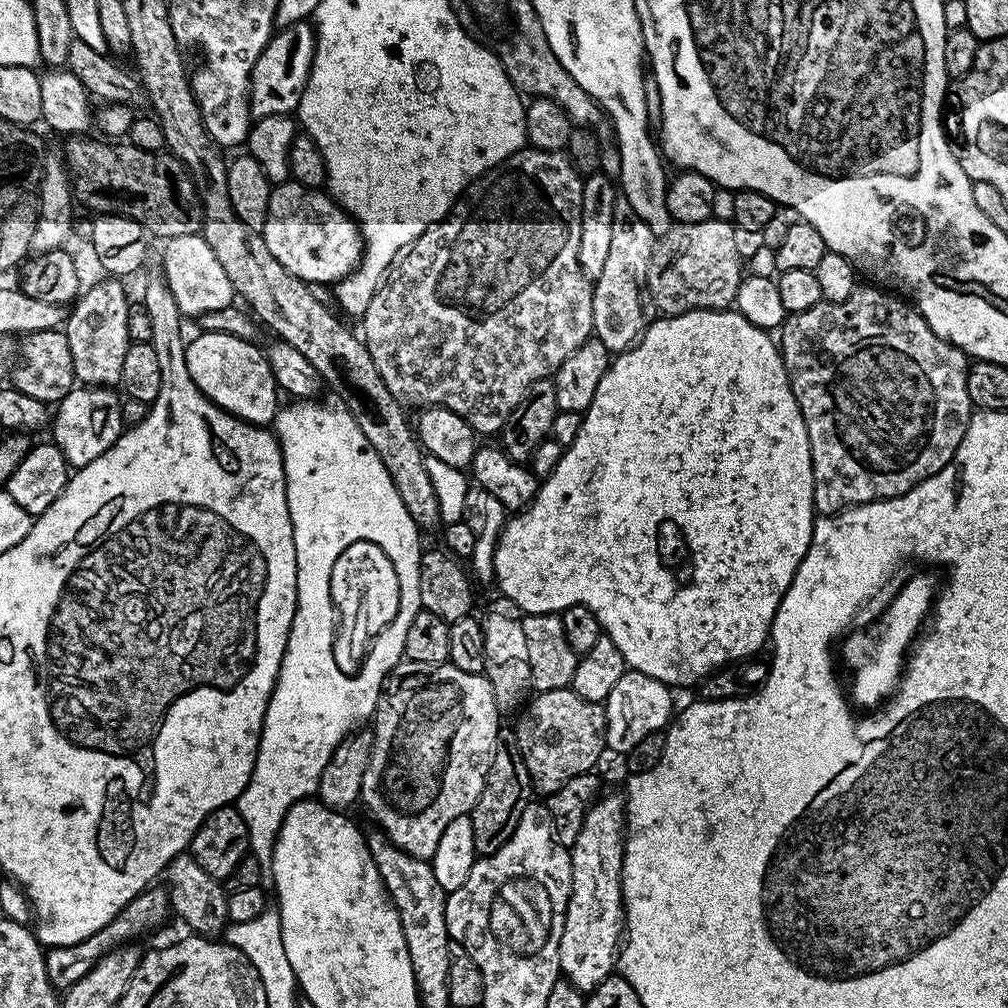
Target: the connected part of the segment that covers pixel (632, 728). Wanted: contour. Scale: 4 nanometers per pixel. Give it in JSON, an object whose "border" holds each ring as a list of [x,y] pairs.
{"border":[[[625,671],[622,678],[618,678],[614,690],[610,690],[607,700],[604,701],[606,714],[605,745],[620,754],[626,754],[646,738],[646,734],[667,729],[673,719],[672,712],[673,689],[667,684],[658,682],[641,672]]]}

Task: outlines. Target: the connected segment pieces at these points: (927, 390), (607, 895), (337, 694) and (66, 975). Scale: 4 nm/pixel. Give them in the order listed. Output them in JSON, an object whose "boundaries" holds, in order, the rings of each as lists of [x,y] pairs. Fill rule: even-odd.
{"boundaries":[[[[857,286],[844,300],[824,300],[810,306],[810,310],[793,312],[778,329],[778,347],[784,357],[784,368],[788,372],[788,384],[798,402],[800,412],[808,427],[808,441],[812,451],[812,473],[814,474],[814,502],[820,516],[834,516],[845,508],[857,504],[869,504],[890,496],[906,494],[926,478],[936,476],[954,458],[958,446],[972,420],[974,405],[968,393],[969,357],[947,340],[938,338],[934,330],[922,318],[922,314],[911,303],[891,296],[891,291],[880,286],[863,288]]],[[[616,792],[601,795],[589,806],[582,830],[570,850],[572,893],[564,919],[559,946],[561,975],[578,989],[590,993],[613,973],[622,929],[626,924],[620,871],[624,865],[626,839],[626,800]]],[[[296,400],[295,402],[288,402],[288,404],[279,409],[276,414],[274,421],[274,435],[277,440],[280,441],[280,453],[284,459],[284,480],[286,481],[286,502],[288,503],[288,509],[290,510],[290,522],[292,523],[292,533],[294,534],[294,550],[296,551],[296,613],[294,614],[294,622],[292,623],[292,629],[288,635],[288,645],[284,651],[284,657],[282,658],[282,666],[280,667],[280,673],[276,679],[276,685],[272,691],[272,697],[268,703],[268,709],[264,715],[264,725],[260,731],[260,746],[256,749],[256,761],[254,762],[254,770],[252,771],[252,777],[250,782],[242,790],[242,794],[238,797],[234,806],[238,810],[238,814],[242,814],[242,818],[246,822],[246,830],[248,831],[248,851],[250,853],[251,859],[256,859],[258,863],[264,867],[264,870],[271,869],[272,867],[272,851],[276,845],[276,839],[280,833],[280,827],[282,822],[286,818],[286,814],[290,810],[290,806],[294,806],[299,800],[307,800],[309,798],[315,797],[317,795],[317,788],[319,786],[319,780],[322,778],[322,772],[326,770],[328,760],[331,760],[332,755],[334,754],[336,747],[339,746],[344,739],[352,736],[354,729],[357,726],[363,725],[363,720],[367,718],[375,717],[376,714],[376,703],[380,701],[381,691],[390,675],[390,673],[397,667],[396,663],[401,663],[402,657],[404,655],[404,643],[406,642],[406,630],[410,630],[410,622],[414,622],[414,614],[418,614],[422,611],[420,607],[420,595],[418,594],[418,574],[420,573],[420,554],[422,551],[422,545],[420,545],[420,536],[422,536],[421,529],[416,527],[414,518],[410,518],[410,510],[406,510],[405,503],[402,502],[401,495],[398,494],[398,490],[394,486],[394,482],[390,478],[390,474],[386,470],[386,466],[382,462],[382,458],[378,458],[378,454],[374,450],[374,446],[370,446],[370,442],[366,442],[366,434],[362,434],[362,430],[358,426],[358,422],[354,422],[354,418],[350,415],[347,410],[339,410],[340,412],[331,412],[328,408],[323,408],[322,405],[316,404],[320,402],[313,402],[312,400]],[[341,624],[382,624],[382,630],[375,639],[372,641],[370,647],[367,649],[367,652],[361,662],[360,669],[357,670],[353,676],[347,676],[342,671],[338,670],[338,665],[334,660],[334,650],[332,649],[335,645],[335,638],[337,635],[337,628]]],[[[156,887],[145,888],[113,920],[106,922],[106,926],[102,926],[102,930],[90,934],[90,938],[82,938],[82,942],[74,942],[70,946],[48,948],[44,961],[48,971],[48,980],[53,988],[65,990],[74,986],[79,979],[82,979],[84,975],[91,971],[91,968],[104,955],[110,955],[116,948],[125,944],[143,941],[142,938],[147,932],[154,931],[167,916],[170,916],[167,891],[163,887]]]]}

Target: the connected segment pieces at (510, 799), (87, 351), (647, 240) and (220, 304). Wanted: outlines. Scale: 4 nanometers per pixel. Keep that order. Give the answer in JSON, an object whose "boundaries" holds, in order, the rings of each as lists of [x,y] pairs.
{"boundaries":[[[[508,726],[501,727],[496,736],[496,745],[482,786],[482,794],[476,799],[470,813],[477,857],[494,854],[510,839],[518,826],[518,818],[522,818],[522,810],[526,810],[533,796],[530,774],[526,770],[526,762],[522,762],[522,750],[518,746],[515,731]]],[[[120,278],[103,279],[89,288],[87,285],[81,291],[62,324],[76,380],[84,386],[119,385],[122,362],[126,359],[126,350],[130,343],[126,326],[130,297],[124,293],[125,281]]],[[[617,199],[610,230],[610,252],[606,254],[606,266],[602,266],[602,274],[595,277],[592,289],[592,330],[595,339],[606,346],[609,354],[625,351],[637,339],[638,332],[628,328],[628,324],[640,316],[640,283],[648,276],[656,240],[646,222],[632,212],[630,202]]],[[[203,235],[175,236],[163,246],[165,248],[162,280],[176,297],[177,306],[185,317],[207,317],[233,303],[234,293],[230,278],[226,278],[226,270],[222,270],[218,258],[214,258],[214,250],[210,250]]]]}

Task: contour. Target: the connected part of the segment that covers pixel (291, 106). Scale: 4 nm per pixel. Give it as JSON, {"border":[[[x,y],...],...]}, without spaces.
{"border":[[[311,23],[295,24],[277,31],[262,50],[252,71],[250,103],[253,117],[287,116],[295,113],[308,85],[308,75],[315,56],[316,33]]]}

